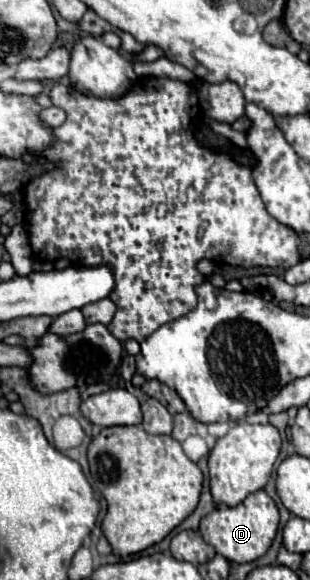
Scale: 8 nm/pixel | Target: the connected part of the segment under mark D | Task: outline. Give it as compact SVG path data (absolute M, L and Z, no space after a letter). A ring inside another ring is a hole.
M257 490L249 494L235 508L219 506L213 512L209 512L201 520L199 534L203 536L203 540L207 540L207 544L211 544L217 550L217 554L225 556L229 562L245 564L245 562L253 562L261 558L267 552L267 548L271 546L277 534L277 528L279 528L279 510L275 502L267 496L267 492Z

